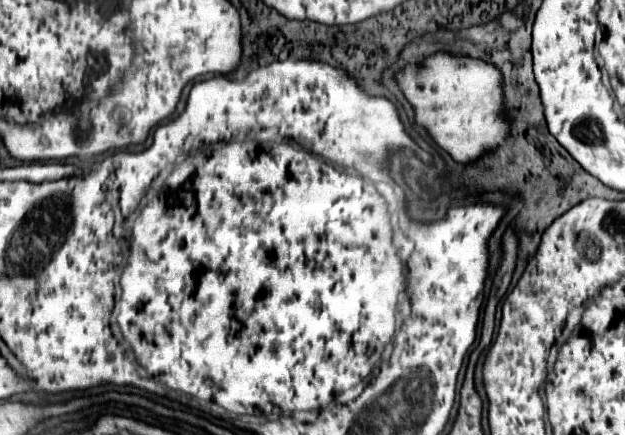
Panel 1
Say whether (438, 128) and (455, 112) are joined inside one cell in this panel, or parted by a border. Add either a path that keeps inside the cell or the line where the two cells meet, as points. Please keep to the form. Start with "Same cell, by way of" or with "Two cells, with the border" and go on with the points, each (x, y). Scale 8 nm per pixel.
Same cell, by way of (443, 128)

